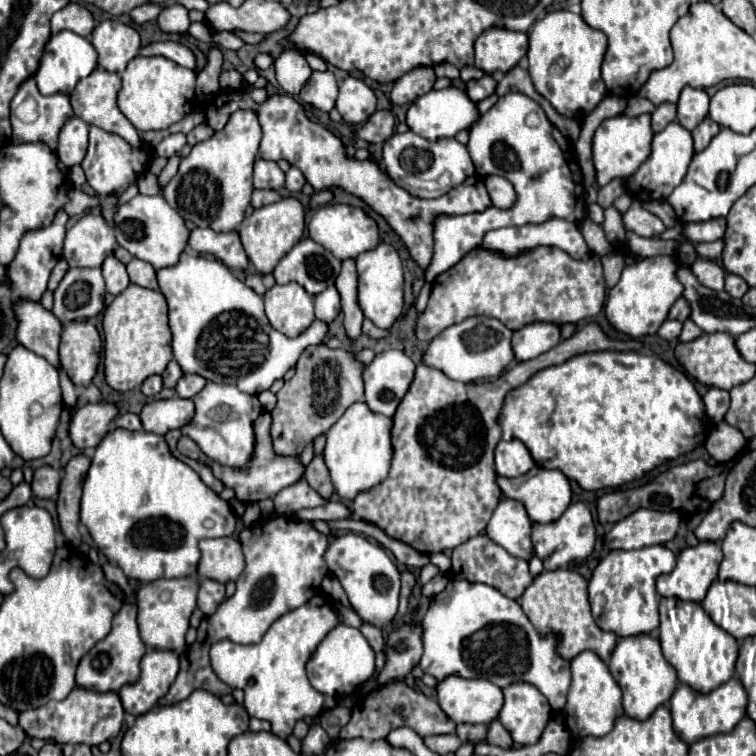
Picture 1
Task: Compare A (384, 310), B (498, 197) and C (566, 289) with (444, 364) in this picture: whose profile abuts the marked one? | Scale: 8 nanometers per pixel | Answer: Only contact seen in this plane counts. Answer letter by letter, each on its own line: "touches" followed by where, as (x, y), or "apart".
A: apart
B: apart
C: touches (471, 317)

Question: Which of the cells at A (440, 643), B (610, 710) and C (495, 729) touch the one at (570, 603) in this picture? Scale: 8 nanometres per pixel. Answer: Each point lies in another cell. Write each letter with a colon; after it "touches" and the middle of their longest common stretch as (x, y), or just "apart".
A: touches (542, 635)
B: touches (590, 651)
C: apart

